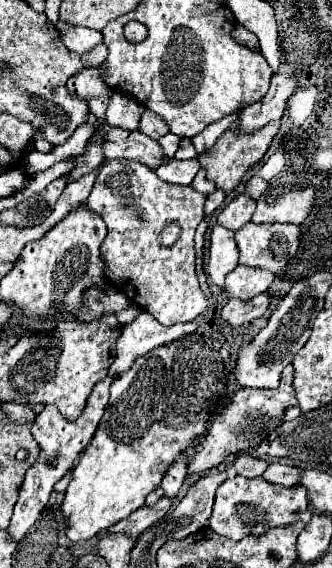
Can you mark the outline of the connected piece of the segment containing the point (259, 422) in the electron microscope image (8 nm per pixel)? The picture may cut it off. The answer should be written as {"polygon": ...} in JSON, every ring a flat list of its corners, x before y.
{"polygon":[[292,365,282,371,280,385,276,389,240,389,228,401,226,407,210,421,206,435,200,439,194,451,194,459,188,463,188,475,204,475,210,469,216,469,230,455,244,453,256,447,260,441,270,439,276,427,282,423,284,409,298,405,292,389]]}

